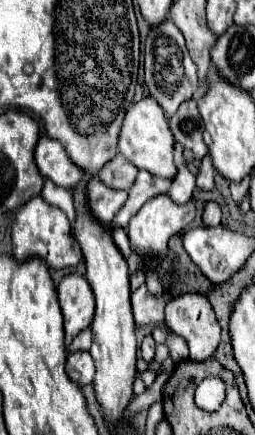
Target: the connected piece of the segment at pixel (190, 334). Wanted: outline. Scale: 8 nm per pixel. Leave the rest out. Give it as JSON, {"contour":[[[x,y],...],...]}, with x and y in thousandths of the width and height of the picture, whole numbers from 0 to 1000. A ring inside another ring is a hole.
{"contour":[[[710,678],[655,697],[647,743],[741,793],[749,830],[820,825],[859,793],[859,743],[804,678]]]}

